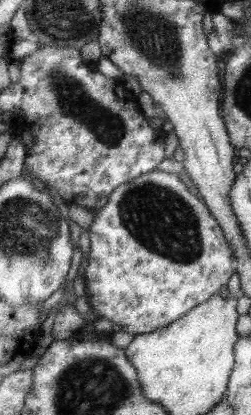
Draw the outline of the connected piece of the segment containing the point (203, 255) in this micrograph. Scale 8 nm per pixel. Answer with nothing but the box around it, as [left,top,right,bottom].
[84,171,233,335]

